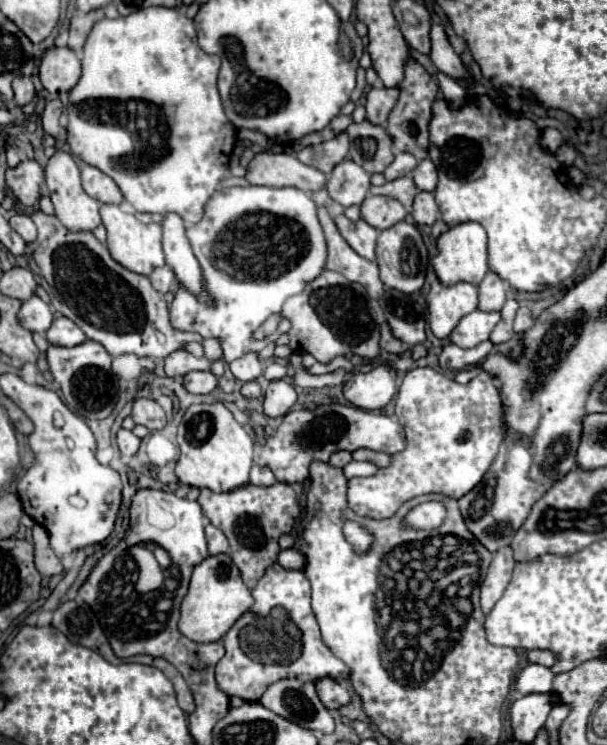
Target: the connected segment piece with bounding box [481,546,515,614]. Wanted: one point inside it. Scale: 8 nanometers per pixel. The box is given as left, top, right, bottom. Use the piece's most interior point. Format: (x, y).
(501, 568)

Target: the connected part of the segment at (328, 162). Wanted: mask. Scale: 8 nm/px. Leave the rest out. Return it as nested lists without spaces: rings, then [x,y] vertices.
[[[341,132],[329,142],[303,148],[301,152],[297,152],[297,158],[303,164],[313,166],[313,168],[321,170],[323,174],[329,174],[339,162],[343,162],[347,158],[347,152],[349,152],[349,136],[347,136],[347,132]]]

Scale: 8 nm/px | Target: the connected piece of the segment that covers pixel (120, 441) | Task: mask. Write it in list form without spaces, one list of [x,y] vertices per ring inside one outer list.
[[[121,428],[117,432],[117,446],[119,446],[119,450],[121,450],[123,456],[133,456],[137,452],[137,448],[139,448],[139,442],[141,440],[131,430]]]

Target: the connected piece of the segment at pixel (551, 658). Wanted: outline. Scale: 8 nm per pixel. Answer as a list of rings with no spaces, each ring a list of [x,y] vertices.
[[[530,650],[527,651],[529,662],[536,662],[542,665],[554,665],[558,657],[548,650]]]

